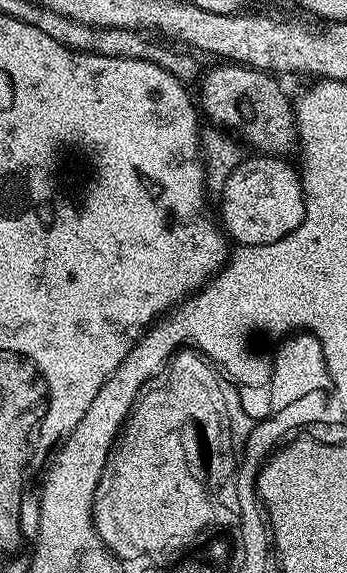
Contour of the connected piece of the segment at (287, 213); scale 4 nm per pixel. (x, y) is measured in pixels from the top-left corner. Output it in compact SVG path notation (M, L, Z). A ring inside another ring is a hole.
M257 154L245 158L225 179L221 195L222 227L226 235L238 245L270 245L295 230L305 217L305 195L300 175L283 160L271 154Z

